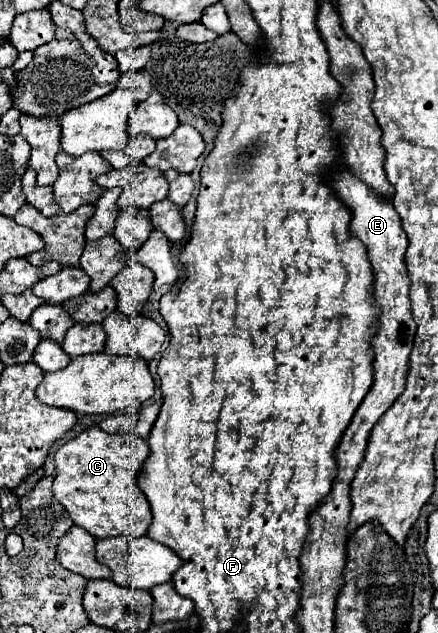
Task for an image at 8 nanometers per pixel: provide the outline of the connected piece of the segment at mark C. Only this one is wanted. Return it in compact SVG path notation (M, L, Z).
M91 427L57 449L53 495L65 507L75 525L83 527L95 539L117 535L141 537L151 525L151 507L137 485L137 475L149 453L151 449L147 441L137 435L109 435L99 427Z

